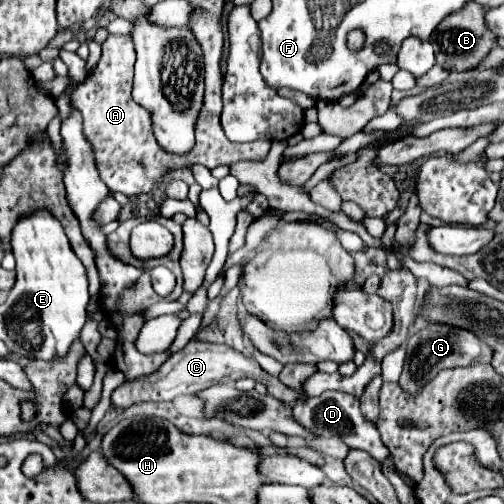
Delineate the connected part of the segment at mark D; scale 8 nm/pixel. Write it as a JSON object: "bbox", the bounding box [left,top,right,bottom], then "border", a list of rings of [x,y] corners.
{"bbox":[293,390,391,462],"border":[[[329,390],[329,392],[323,392],[321,396],[317,396],[317,398],[305,398],[305,404],[295,404],[293,406],[293,418],[295,418],[295,422],[299,422],[305,430],[309,430],[315,436],[337,436],[349,448],[365,450],[379,462],[391,458],[391,452],[381,442],[375,424],[365,420],[365,416],[361,416],[359,398],[355,398],[355,396],[347,394],[347,392]]]}

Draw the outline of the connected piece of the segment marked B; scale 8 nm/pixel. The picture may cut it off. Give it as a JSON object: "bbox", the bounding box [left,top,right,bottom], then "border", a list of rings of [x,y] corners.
{"bbox":[429,2,497,72],"border":[[[469,2],[461,12],[447,16],[433,32],[429,42],[435,48],[435,58],[441,68],[447,72],[469,72],[479,68],[485,56],[497,46],[497,36],[487,28],[485,22],[485,6],[477,2]]]}

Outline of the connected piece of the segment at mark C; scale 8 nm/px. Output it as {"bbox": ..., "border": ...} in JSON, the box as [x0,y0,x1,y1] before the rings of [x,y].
{"bbox":[111,340,301,408],"border":[[[191,340],[183,350],[175,352],[165,364],[161,364],[159,370],[133,378],[133,380],[125,380],[121,386],[117,386],[111,394],[111,402],[117,408],[129,408],[133,404],[139,402],[163,402],[163,400],[173,400],[181,394],[197,394],[213,384],[231,384],[239,378],[253,378],[255,382],[265,384],[267,394],[271,394],[273,398],[281,400],[287,406],[293,406],[297,400],[301,400],[301,394],[295,388],[285,386],[279,378],[267,374],[255,358],[249,358],[225,344],[211,344],[211,342],[197,342]]]}

